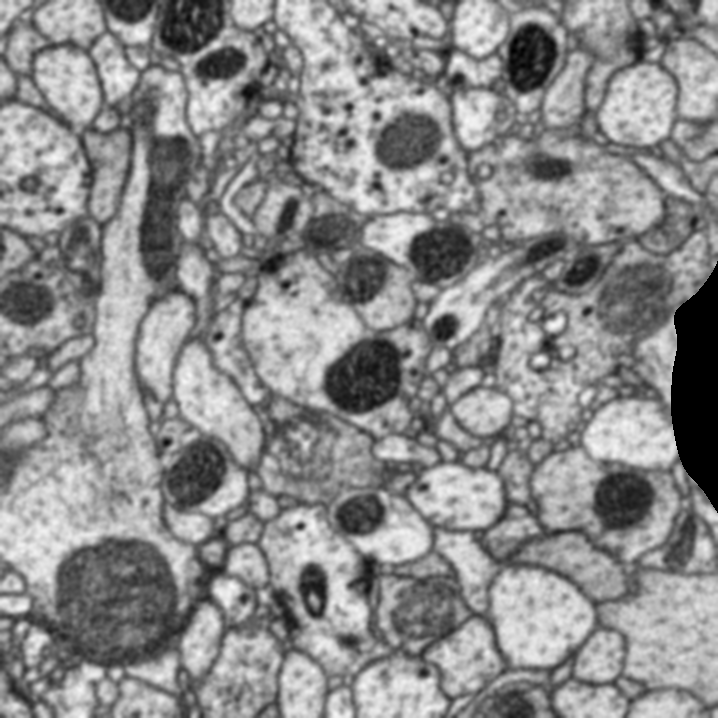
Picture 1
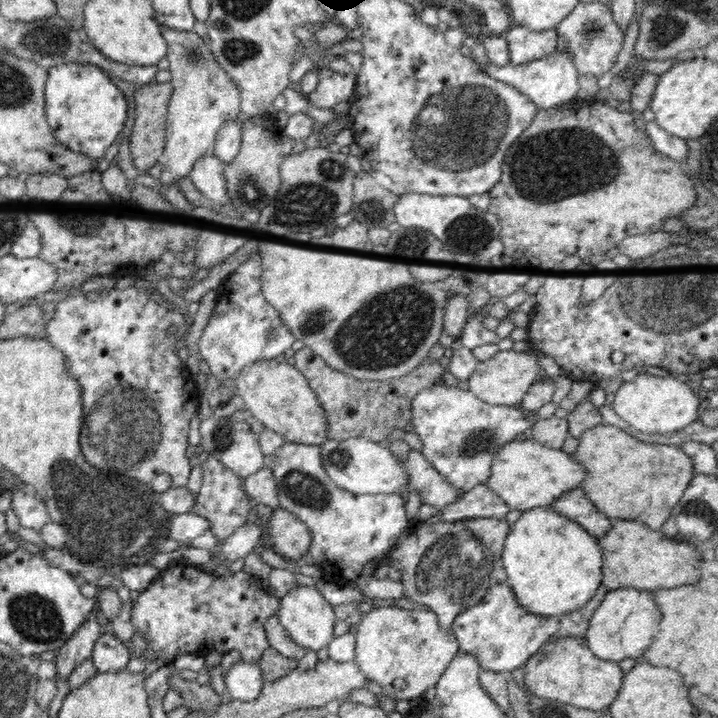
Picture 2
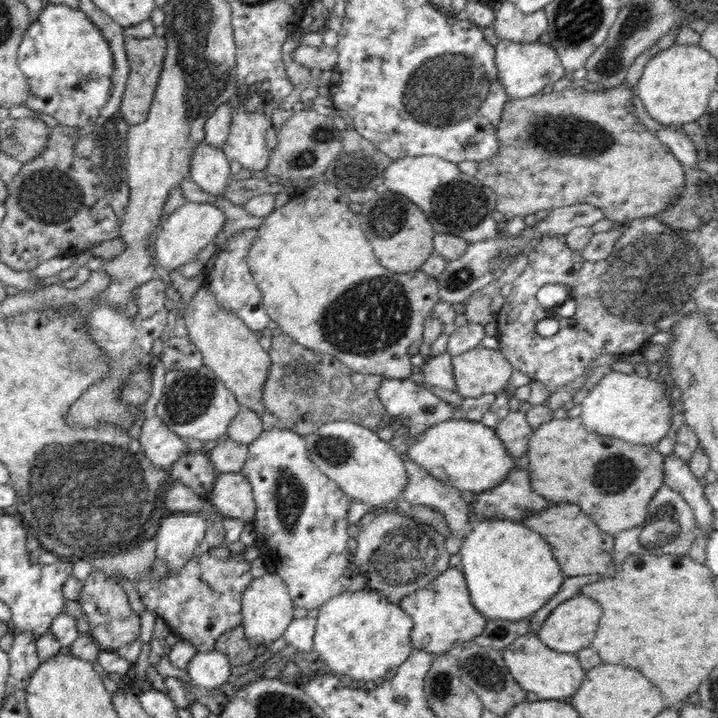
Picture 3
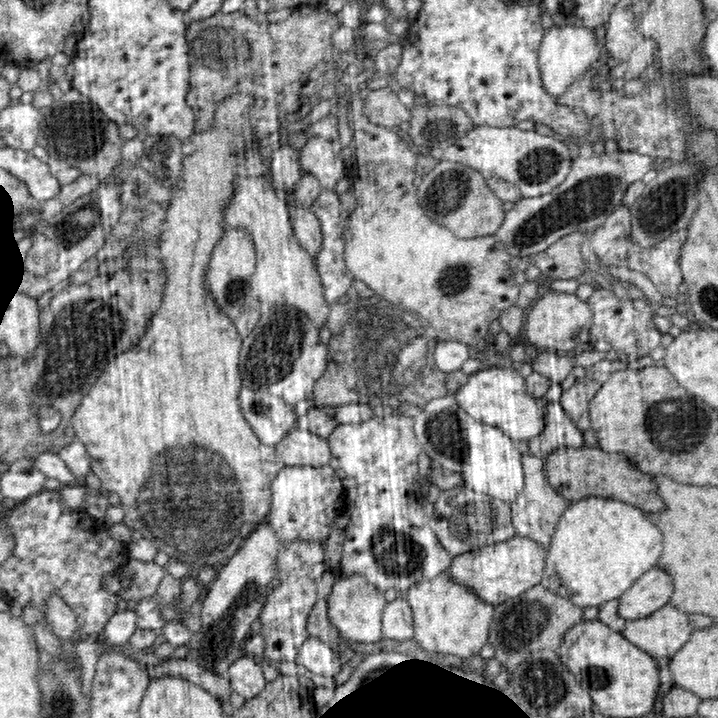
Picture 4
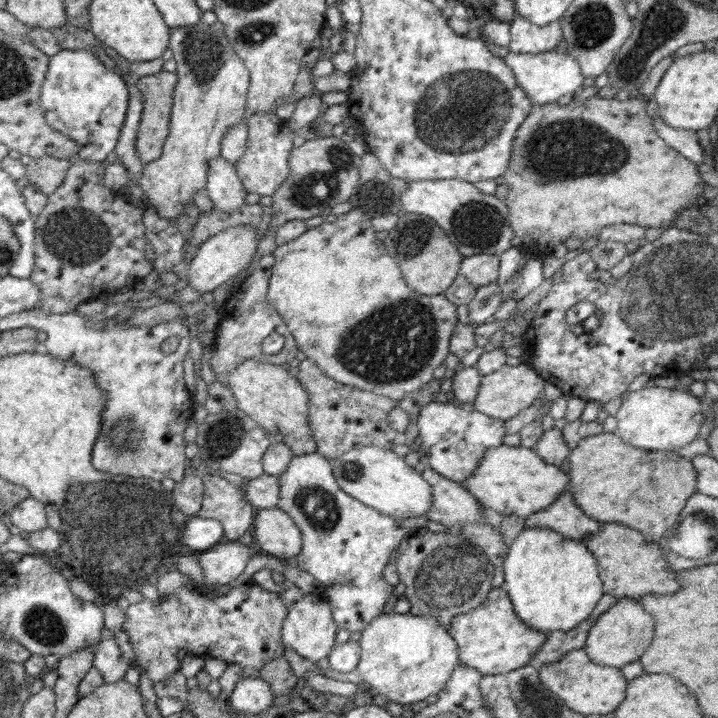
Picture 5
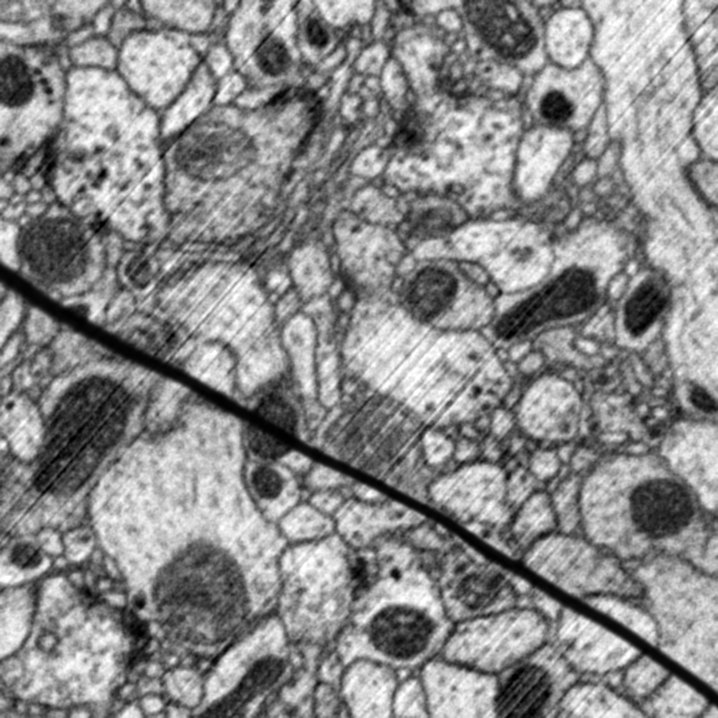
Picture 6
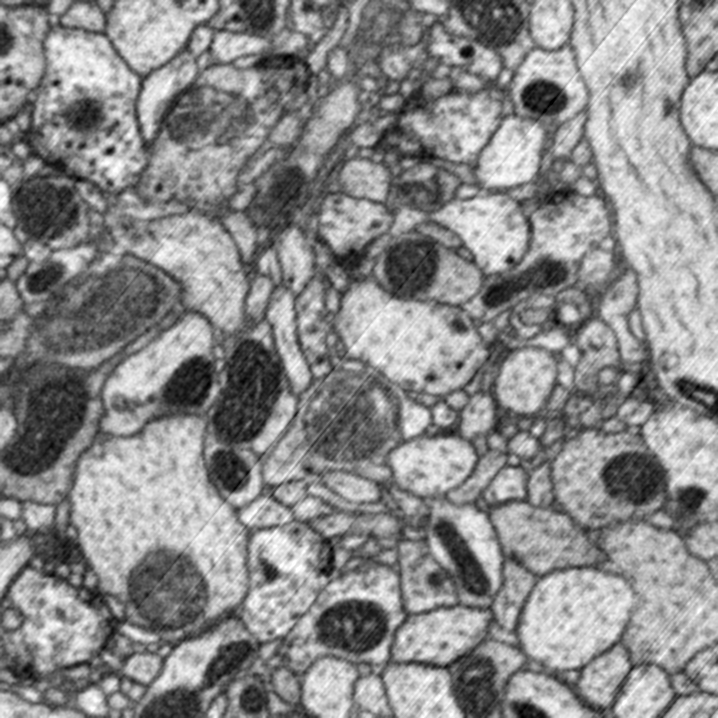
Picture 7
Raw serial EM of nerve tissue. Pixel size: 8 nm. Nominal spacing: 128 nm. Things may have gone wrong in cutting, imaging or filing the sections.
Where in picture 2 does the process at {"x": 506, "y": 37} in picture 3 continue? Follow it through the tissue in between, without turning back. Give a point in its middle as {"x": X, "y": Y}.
{"x": 525, "y": 47}

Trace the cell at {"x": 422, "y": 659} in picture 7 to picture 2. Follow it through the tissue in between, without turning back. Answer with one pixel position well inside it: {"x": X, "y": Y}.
{"x": 502, "y": 637}

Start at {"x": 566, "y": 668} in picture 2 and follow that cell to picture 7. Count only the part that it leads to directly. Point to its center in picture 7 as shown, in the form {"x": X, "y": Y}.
{"x": 648, "y": 692}

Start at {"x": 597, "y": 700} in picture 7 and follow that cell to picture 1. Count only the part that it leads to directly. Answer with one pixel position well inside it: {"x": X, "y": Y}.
{"x": 601, "y": 661}

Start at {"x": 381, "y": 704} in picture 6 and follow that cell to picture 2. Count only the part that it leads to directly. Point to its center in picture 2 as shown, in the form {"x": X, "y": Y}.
{"x": 309, "y": 620}

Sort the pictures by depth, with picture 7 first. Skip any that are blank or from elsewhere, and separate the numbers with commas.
7, 6, 4, 1, 3, 5, 2

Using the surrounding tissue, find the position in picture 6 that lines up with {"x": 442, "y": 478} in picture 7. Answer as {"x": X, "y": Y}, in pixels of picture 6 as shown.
{"x": 466, "y": 509}

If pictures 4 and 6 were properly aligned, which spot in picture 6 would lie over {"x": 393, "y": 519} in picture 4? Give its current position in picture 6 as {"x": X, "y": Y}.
{"x": 399, "y": 592}

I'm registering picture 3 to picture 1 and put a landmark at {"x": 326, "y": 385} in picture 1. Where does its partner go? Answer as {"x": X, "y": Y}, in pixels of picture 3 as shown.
{"x": 334, "y": 322}

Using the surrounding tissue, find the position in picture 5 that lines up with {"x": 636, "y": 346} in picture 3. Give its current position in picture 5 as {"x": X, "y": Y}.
{"x": 668, "y": 359}

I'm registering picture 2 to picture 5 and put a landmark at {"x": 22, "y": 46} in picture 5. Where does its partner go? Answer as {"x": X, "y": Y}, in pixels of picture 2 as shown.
{"x": 21, "y": 53}

